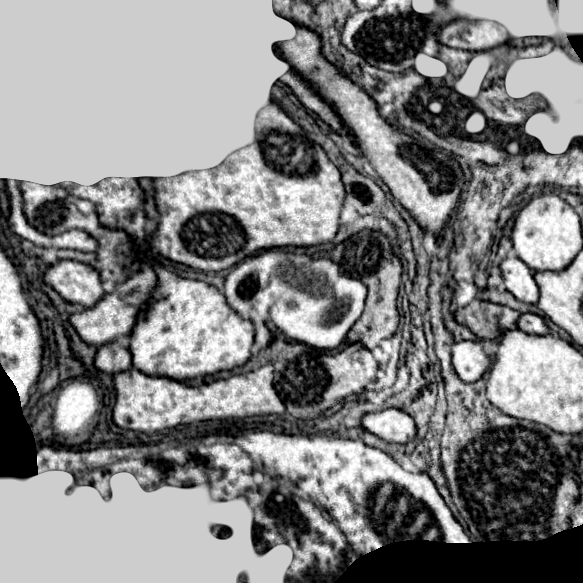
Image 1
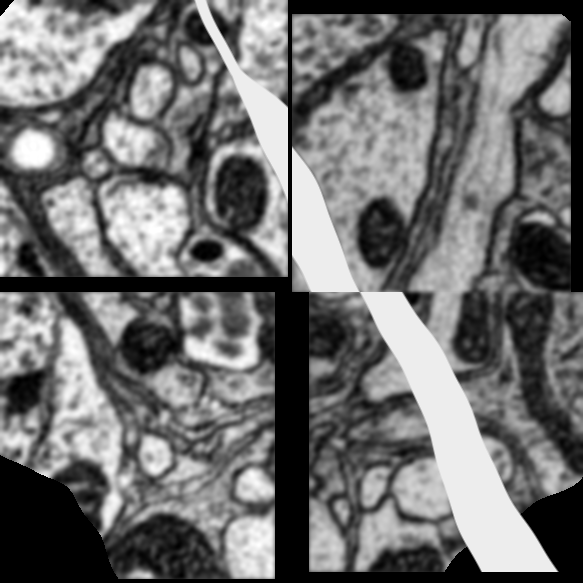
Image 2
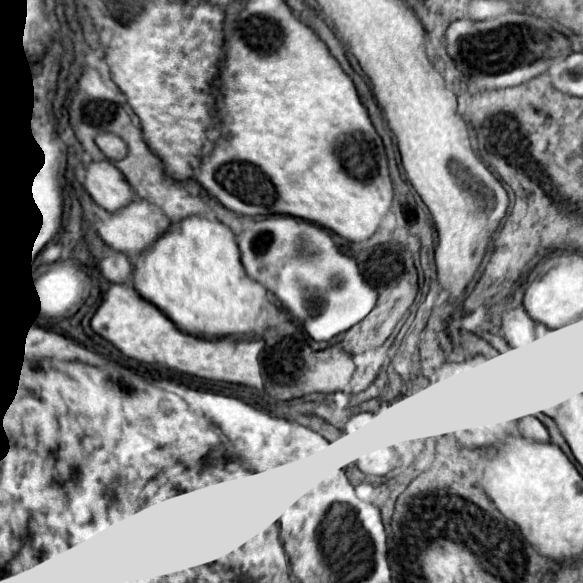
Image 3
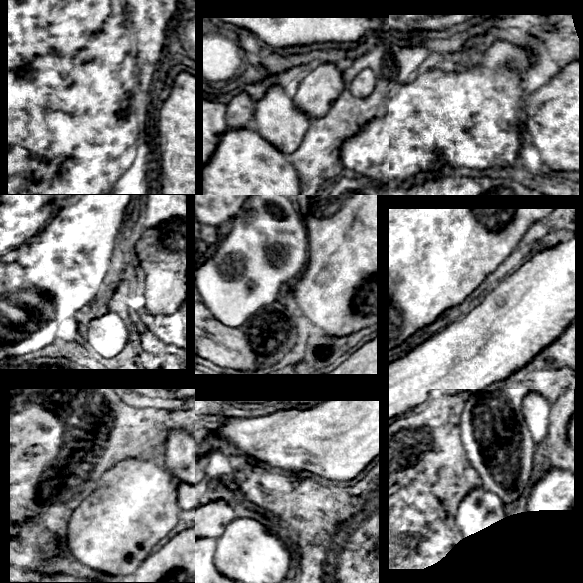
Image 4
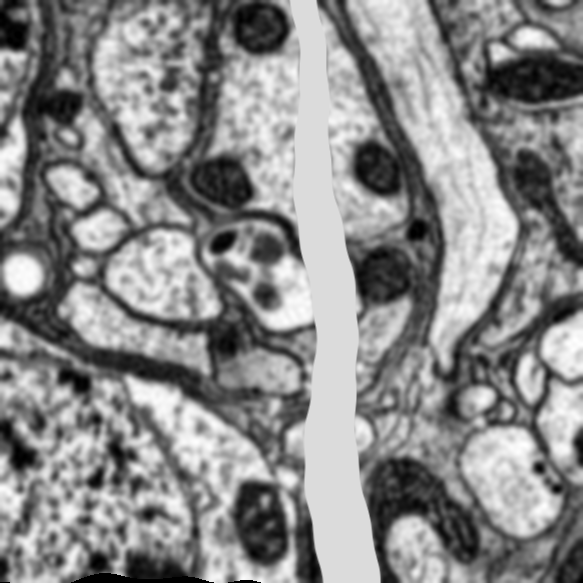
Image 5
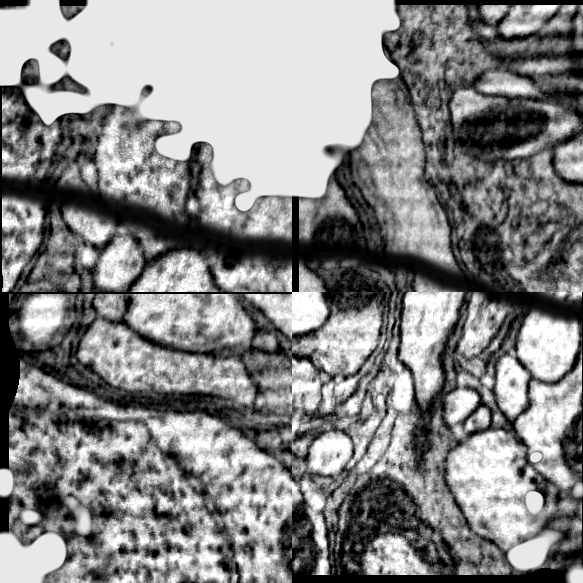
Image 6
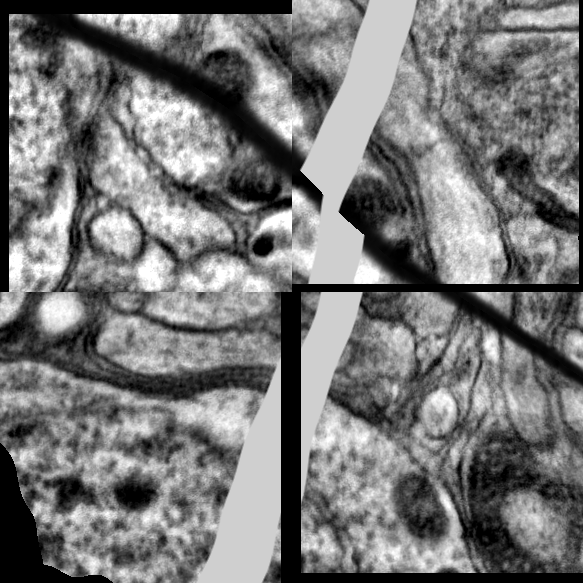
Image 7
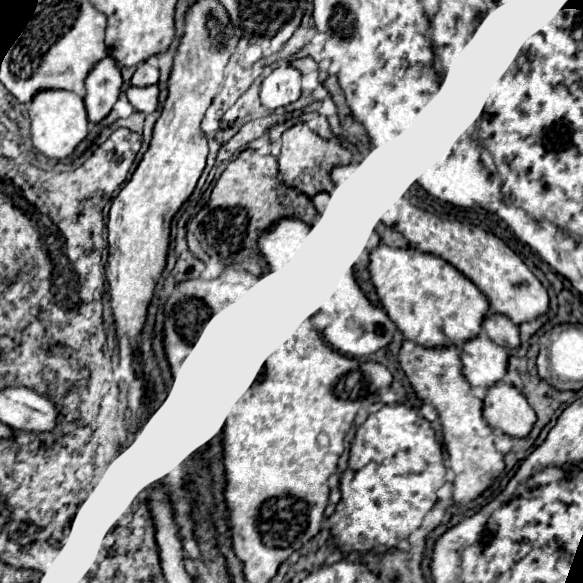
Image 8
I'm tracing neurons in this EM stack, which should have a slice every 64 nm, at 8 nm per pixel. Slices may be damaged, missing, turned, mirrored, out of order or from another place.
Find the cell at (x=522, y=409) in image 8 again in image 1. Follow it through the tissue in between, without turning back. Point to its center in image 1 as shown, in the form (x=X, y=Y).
(x=77, y=283)

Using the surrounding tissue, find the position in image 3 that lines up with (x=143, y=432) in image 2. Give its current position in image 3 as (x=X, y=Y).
(x=337, y=424)

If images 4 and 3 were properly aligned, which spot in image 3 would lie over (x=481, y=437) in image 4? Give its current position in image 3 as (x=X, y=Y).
(x=511, y=64)

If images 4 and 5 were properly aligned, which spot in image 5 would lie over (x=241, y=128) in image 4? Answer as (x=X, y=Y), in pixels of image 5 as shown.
(x=97, y=266)

